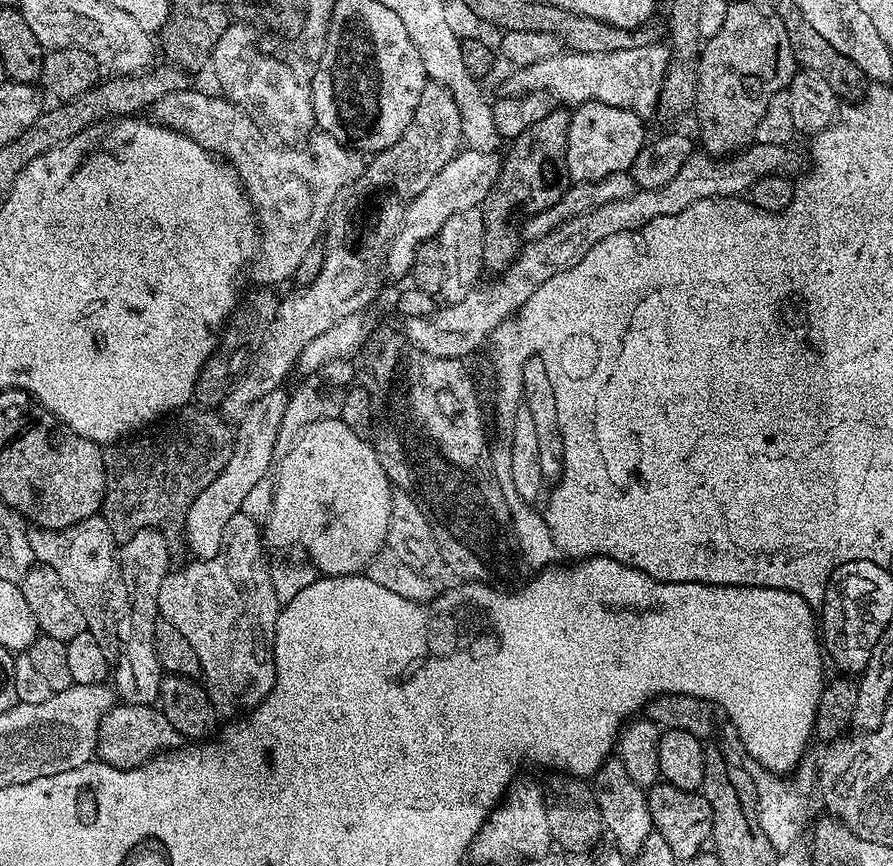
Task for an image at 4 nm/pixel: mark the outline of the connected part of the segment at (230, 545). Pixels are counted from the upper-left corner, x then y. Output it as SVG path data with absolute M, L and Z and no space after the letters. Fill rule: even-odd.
M243 514L230 518L230 522L226 522L218 554L209 560L193 559L188 569L169 571L162 582L162 590L158 590L160 616L164 622L172 623L194 648L202 683L221 717L232 716L235 712L244 714L257 708L268 697L276 681L274 634L282 605L274 594L270 560L264 557L266 542L262 528L256 524L259 523L253 517Z

